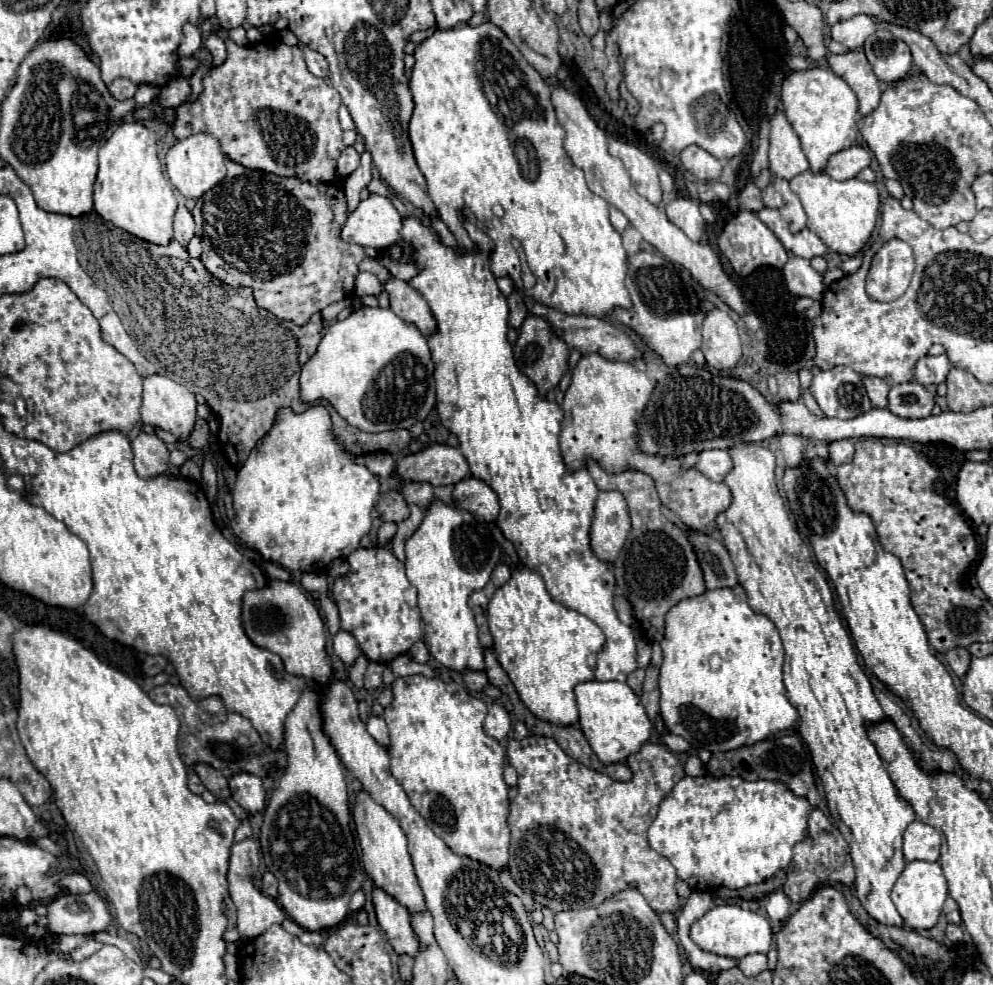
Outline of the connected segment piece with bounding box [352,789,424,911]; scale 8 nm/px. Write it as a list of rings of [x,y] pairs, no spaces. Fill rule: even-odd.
[[[364,789],[356,793],[354,801],[354,823],[356,823],[356,833],[360,839],[362,847],[362,861],[364,861],[364,871],[372,877],[374,885],[390,893],[398,903],[408,907],[408,911],[422,911],[424,909],[424,895],[418,885],[412,859],[408,853],[408,839],[396,821],[394,815],[390,815],[384,807],[380,807]]]

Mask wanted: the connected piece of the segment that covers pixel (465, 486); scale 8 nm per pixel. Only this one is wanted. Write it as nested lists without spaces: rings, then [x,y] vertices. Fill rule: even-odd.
[[[466,477],[460,483],[456,483],[454,499],[458,507],[470,511],[472,515],[484,521],[494,521],[498,517],[500,511],[498,495],[482,479]]]

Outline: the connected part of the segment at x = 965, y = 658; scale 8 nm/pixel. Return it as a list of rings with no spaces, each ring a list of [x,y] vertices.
[[[954,647],[946,653],[946,661],[958,677],[964,677],[964,673],[968,671],[968,665],[970,665],[970,653],[964,647]]]

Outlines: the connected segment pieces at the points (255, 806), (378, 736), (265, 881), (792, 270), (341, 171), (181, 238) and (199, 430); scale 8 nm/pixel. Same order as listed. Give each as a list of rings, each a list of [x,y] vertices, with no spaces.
[[[234,775],[230,779],[230,791],[232,799],[248,813],[262,811],[266,805],[266,789],[262,785],[262,779],[256,775]]]
[[[370,717],[368,723],[366,723],[366,727],[368,727],[368,733],[370,733],[370,735],[380,743],[380,745],[384,745],[384,747],[390,745],[388,727],[386,727],[386,723],[384,723],[382,717]]]
[[[266,871],[262,875],[262,893],[268,895],[268,897],[278,899],[278,881],[276,881],[276,877],[270,871]]]
[[[790,257],[790,261],[784,265],[782,273],[786,279],[786,287],[792,295],[822,299],[822,293],[824,293],[822,277],[810,267],[810,263],[806,259]]]
[[[346,147],[346,149],[342,151],[342,155],[338,157],[336,173],[338,173],[338,177],[346,179],[352,171],[356,171],[356,167],[358,167],[358,165],[360,165],[360,155],[356,153],[356,149],[354,149],[354,147]]]
[[[180,205],[176,215],[174,215],[174,239],[182,245],[186,245],[194,235],[194,219],[192,219],[192,213]]]
[[[198,419],[192,433],[190,433],[190,437],[186,439],[186,443],[194,449],[204,449],[208,445],[208,423]]]

